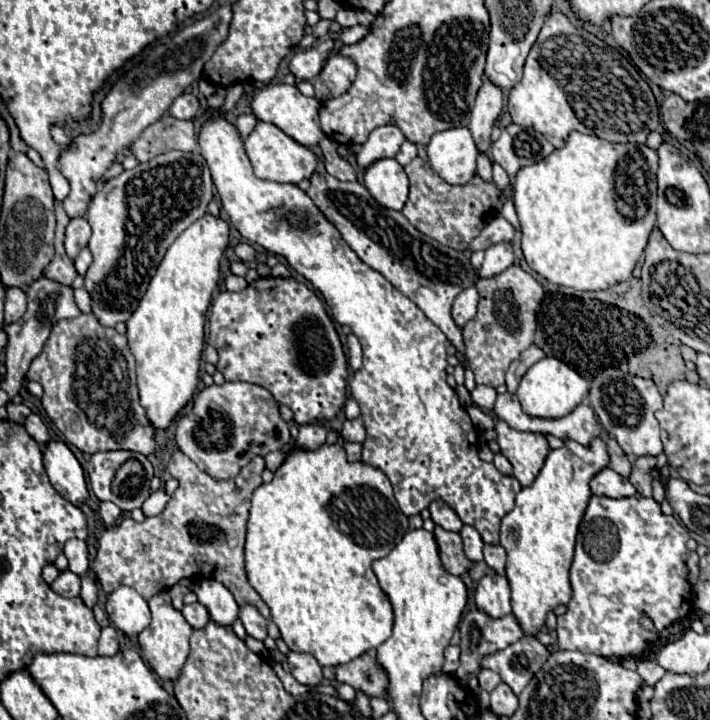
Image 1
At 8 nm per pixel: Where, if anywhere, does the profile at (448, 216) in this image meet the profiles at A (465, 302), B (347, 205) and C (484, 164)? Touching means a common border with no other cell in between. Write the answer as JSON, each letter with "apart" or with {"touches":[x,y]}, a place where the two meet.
{"A":"apart","B":{"touches":[430,236]},"C":{"touches":[482,178]}}

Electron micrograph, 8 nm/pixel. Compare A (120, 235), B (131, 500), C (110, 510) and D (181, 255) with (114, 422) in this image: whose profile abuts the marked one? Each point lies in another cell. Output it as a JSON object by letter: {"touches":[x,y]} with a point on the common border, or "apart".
{"A":{"touches":[100,321]},"B":{"touches":[121,448]},"C":"apart","D":{"touches":[136,384]}}

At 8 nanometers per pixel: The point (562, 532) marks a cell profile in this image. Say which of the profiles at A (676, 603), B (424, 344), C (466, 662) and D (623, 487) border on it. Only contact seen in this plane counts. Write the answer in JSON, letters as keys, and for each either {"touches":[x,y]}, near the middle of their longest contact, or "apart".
{"A":{"touches":[573,551]},"B":{"touches":[505,514]},"C":{"touches":[519,623]},"D":{"touches":[592,477]}}

